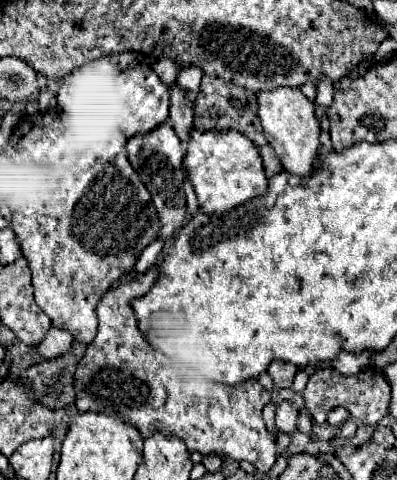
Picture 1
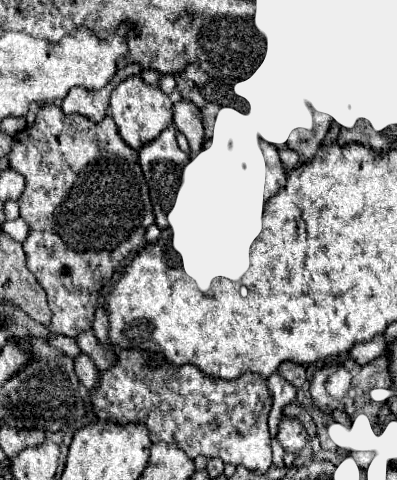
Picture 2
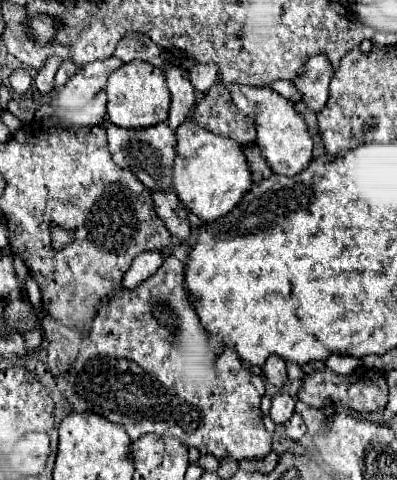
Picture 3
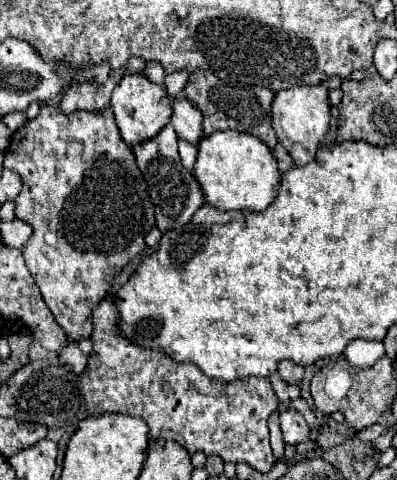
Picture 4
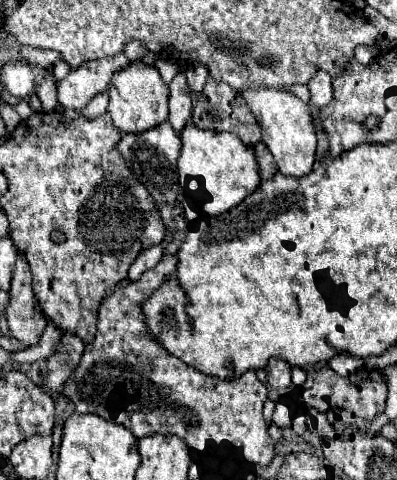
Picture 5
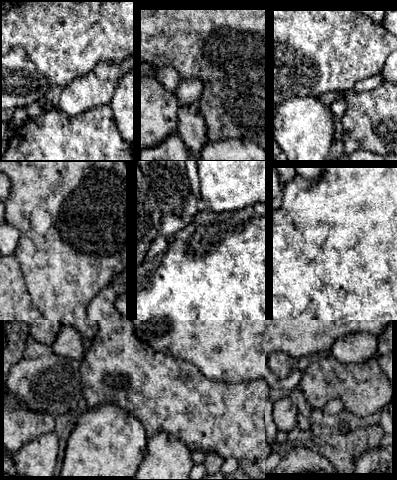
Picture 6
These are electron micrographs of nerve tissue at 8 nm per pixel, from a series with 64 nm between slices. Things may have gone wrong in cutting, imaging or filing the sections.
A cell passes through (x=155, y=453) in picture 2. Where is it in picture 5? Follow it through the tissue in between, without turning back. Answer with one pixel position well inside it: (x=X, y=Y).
(x=165, y=466)

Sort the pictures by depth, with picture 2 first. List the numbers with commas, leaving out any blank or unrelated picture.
2, 4, 6, 1, 5, 3

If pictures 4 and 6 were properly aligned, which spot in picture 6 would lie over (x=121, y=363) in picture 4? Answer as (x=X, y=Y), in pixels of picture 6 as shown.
(x=125, y=359)

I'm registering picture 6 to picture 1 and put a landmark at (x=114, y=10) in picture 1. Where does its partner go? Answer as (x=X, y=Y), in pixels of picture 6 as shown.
(x=115, y=11)

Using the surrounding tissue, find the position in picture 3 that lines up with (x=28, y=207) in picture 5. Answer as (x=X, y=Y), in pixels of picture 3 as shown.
(x=28, y=207)

